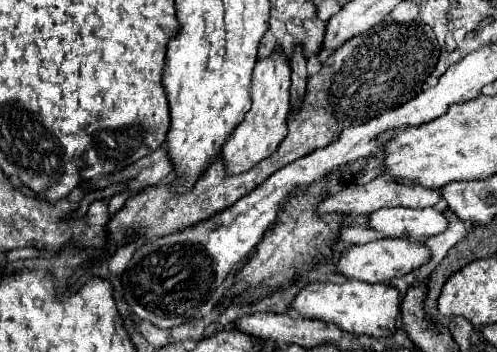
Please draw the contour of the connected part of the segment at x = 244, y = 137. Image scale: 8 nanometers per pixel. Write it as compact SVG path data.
M299 47L291 57L291 67L289 67L289 61L285 57L281 57L279 53L257 61L253 79L251 79L251 109L247 111L247 115L239 123L239 127L233 131L231 139L225 143L223 153L221 153L221 159L227 165L227 173L231 173L231 175L245 173L251 167L255 167L255 163L259 163L265 157L269 157L271 153L275 153L275 149L287 135L287 115L291 109L289 87L291 87L291 105L293 105L293 109L299 109L305 89L307 89L307 61Z

